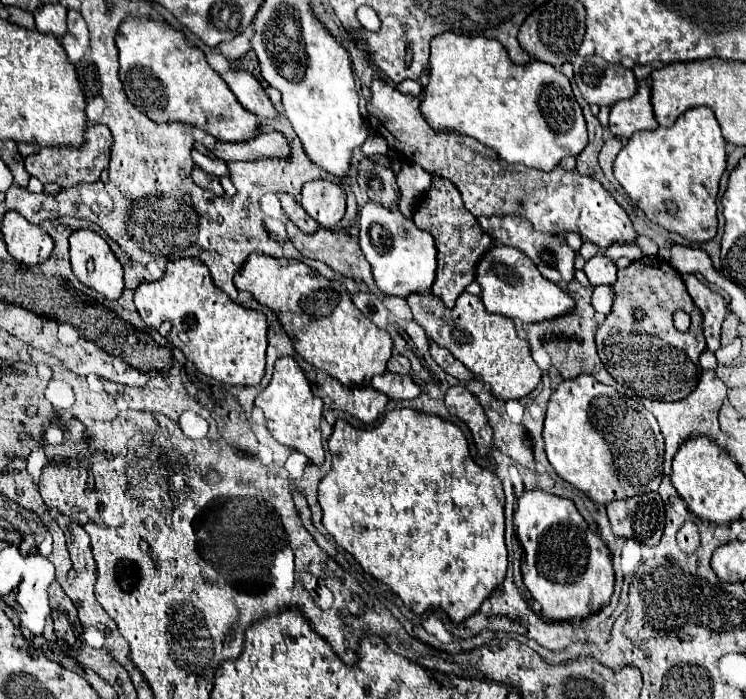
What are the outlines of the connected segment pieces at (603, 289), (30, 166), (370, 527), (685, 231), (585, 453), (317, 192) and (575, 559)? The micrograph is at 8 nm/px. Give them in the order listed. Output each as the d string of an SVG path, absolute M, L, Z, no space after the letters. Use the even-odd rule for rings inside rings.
M596 286L592 294L592 306L598 314L610 314L614 302L614 288L612 286Z
M92 124L90 140L86 140L80 148L40 148L38 154L26 156L24 162L26 162L26 170L30 172L30 176L38 178L42 184L52 182L52 184L66 188L66 186L74 186L80 182L96 182L100 178L100 172L108 168L110 150L112 150L112 134L108 126Z
M394 408L376 428L354 428L336 420L328 440L332 470L318 484L324 528L374 578L388 584L414 612L442 610L462 622L490 596L506 576L504 492L498 476L480 468L468 450L464 432L440 416L412 408Z
M690 108L684 112L674 126L636 132L614 160L614 176L626 190L630 200L652 220L654 224L676 232L688 242L706 242L716 236L716 198L718 184L726 170L726 140L722 138L718 120L710 108Z
M580 374L574 380L564 380L552 392L546 422L544 422L544 442L550 464L556 474L582 490L590 500L598 504L608 504L612 500L632 498L646 492L656 492L662 480L664 462L664 438L660 434L656 418L636 400L620 394L612 386L600 384L588 374Z
M314 180L304 184L300 204L316 222L332 228L346 212L346 192L330 180Z
M530 490L524 492L518 498L516 510L514 510L514 528L518 534L518 540L522 544L522 576L528 592L534 600L542 604L542 612L546 618L554 622L572 620L572 618L586 618L594 610L592 606L606 606L610 602L612 590L614 590L614 568L612 558L608 552L606 542L594 534L586 520L576 510L574 502L568 498L560 498L542 490Z

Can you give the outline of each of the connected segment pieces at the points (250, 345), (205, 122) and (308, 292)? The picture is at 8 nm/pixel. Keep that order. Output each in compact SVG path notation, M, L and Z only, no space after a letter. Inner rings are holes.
M178 258L166 264L160 280L142 282L134 294L140 318L160 330L200 372L224 384L256 386L266 366L266 314L236 304L226 292L214 286L208 266L198 258Z
M126 18L120 24L116 46L120 50L120 80L124 84L126 96L138 110L142 110L150 120L156 124L162 122L188 122L204 132L212 134L220 142L244 142L252 138L260 130L260 118L248 112L240 102L234 98L232 90L226 82L212 70L206 62L206 56L200 48L188 46L182 32L174 30L170 24L152 20L152 18Z
M254 252L246 258L246 262L236 272L234 284L238 290L250 292L260 304L266 304L278 316L286 334L292 338L296 352L306 362L310 362L318 370L326 370L330 376L338 378L342 384L356 386L356 384L364 384L364 380L368 384L372 376L386 372L386 362L390 360L390 352L392 352L392 338L386 330L374 326L370 318L364 318L364 314L354 306L342 282L322 278L316 270L312 270L300 260L272 258L272 256Z

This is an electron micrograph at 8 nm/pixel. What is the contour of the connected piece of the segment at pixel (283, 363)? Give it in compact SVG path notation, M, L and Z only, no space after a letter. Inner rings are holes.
M282 356L280 360L276 360L270 384L256 396L256 408L264 412L268 430L280 444L304 452L312 464L324 462L324 446L320 434L322 400L312 394L310 382L292 356Z

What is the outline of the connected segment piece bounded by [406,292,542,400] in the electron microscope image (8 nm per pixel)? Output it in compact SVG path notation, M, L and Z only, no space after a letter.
M464 292L454 308L446 308L446 304L434 294L410 294L408 304L412 308L414 320L424 328L424 332L442 348L448 348L456 360L460 360L476 378L486 382L492 394L500 400L524 398L530 394L540 382L542 370L530 356L530 344L520 338L516 326L510 318L492 314L484 308L480 296L472 296Z

